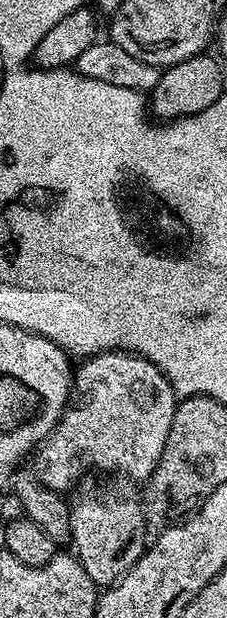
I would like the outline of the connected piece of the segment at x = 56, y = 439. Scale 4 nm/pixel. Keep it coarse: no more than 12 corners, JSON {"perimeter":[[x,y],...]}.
{"perimeter":[[130,351],[87,356],[35,448],[38,481],[147,481],[176,390]]}

